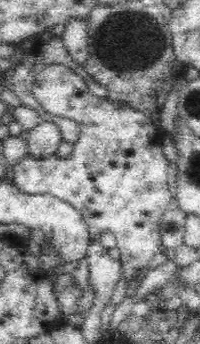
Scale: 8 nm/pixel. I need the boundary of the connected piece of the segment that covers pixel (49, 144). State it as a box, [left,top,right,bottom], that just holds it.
[24,120,62,157]

